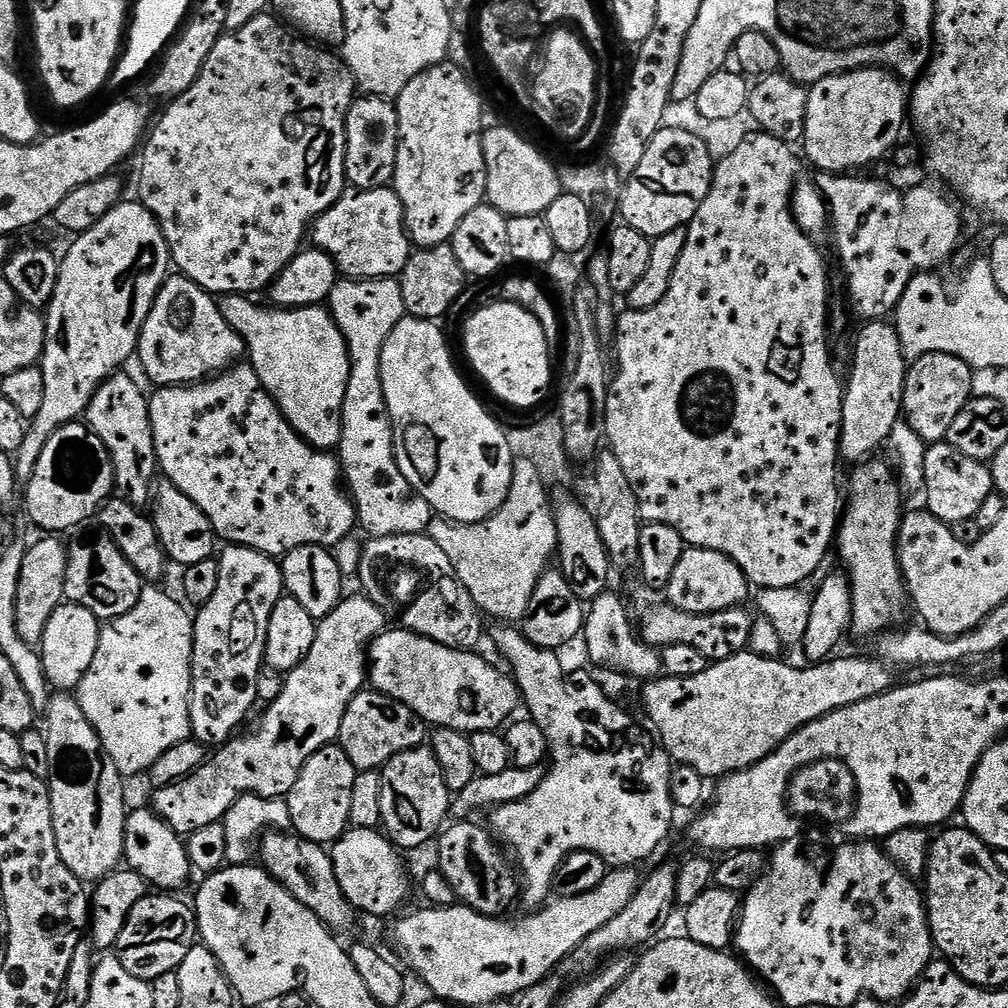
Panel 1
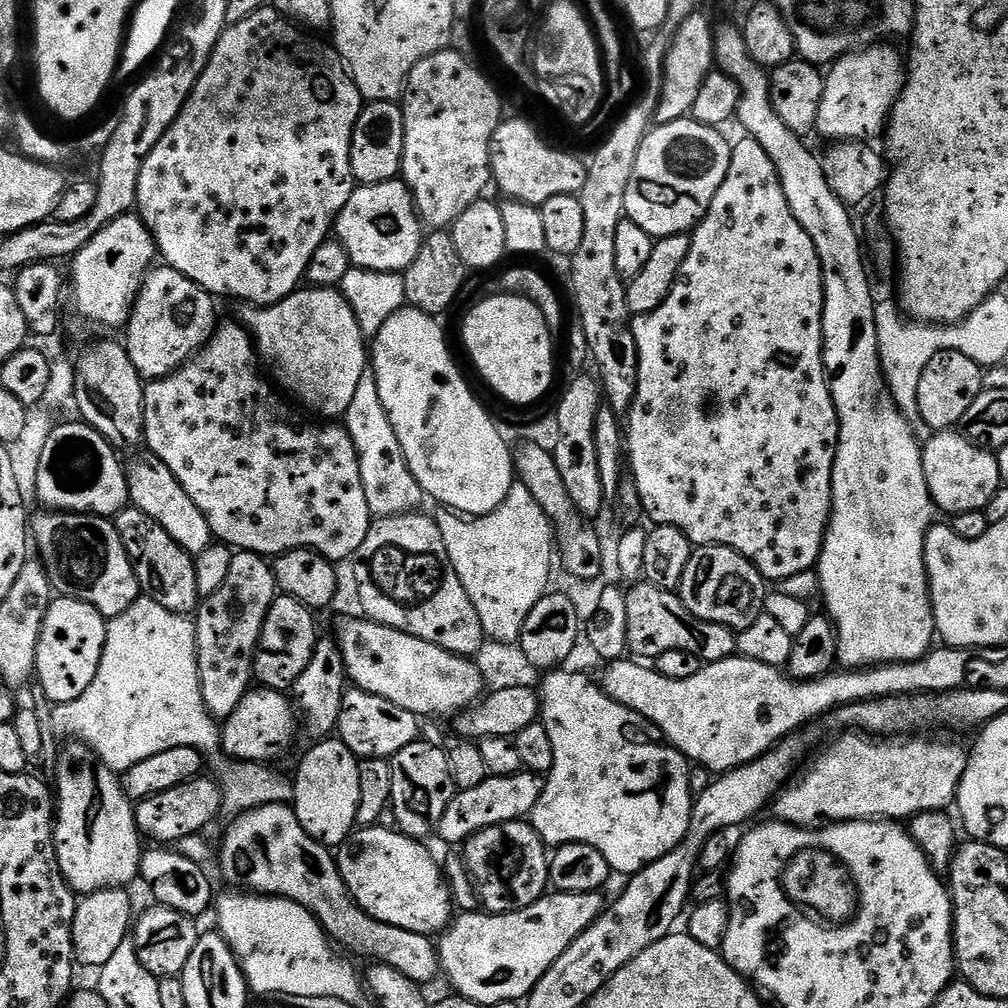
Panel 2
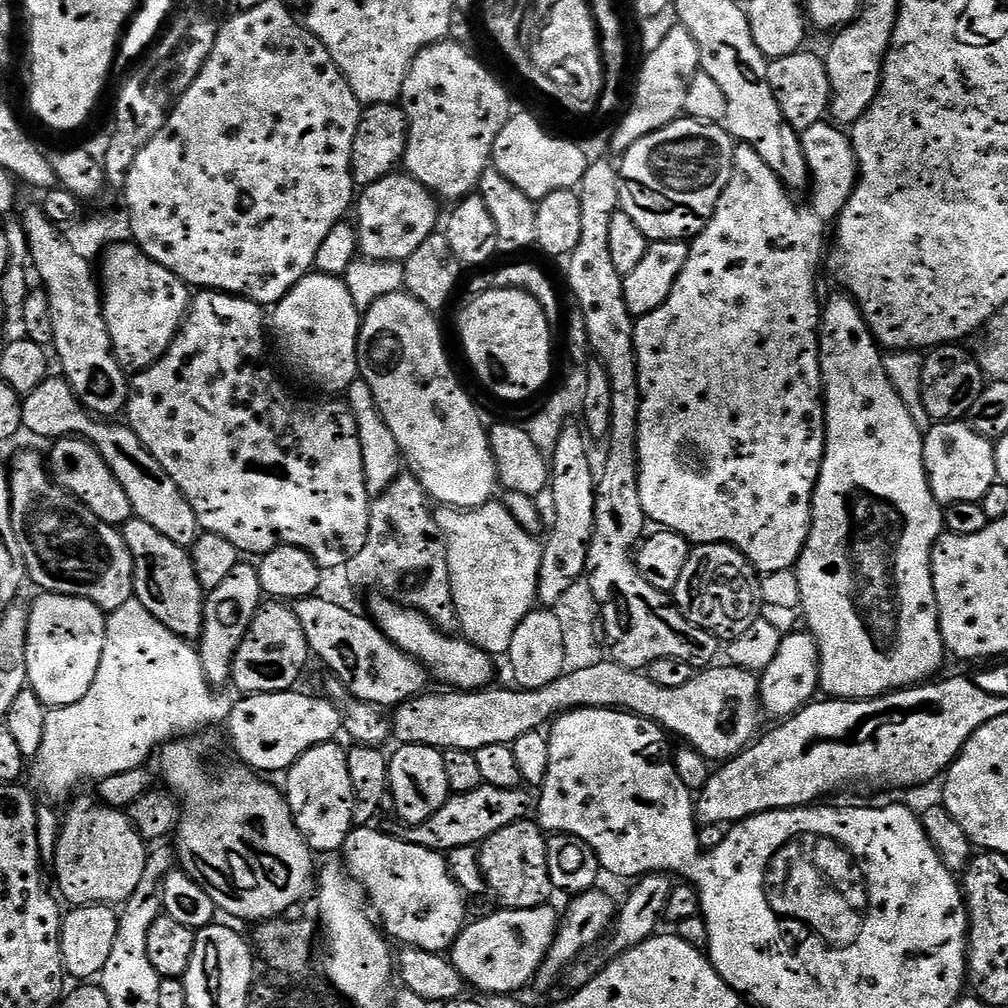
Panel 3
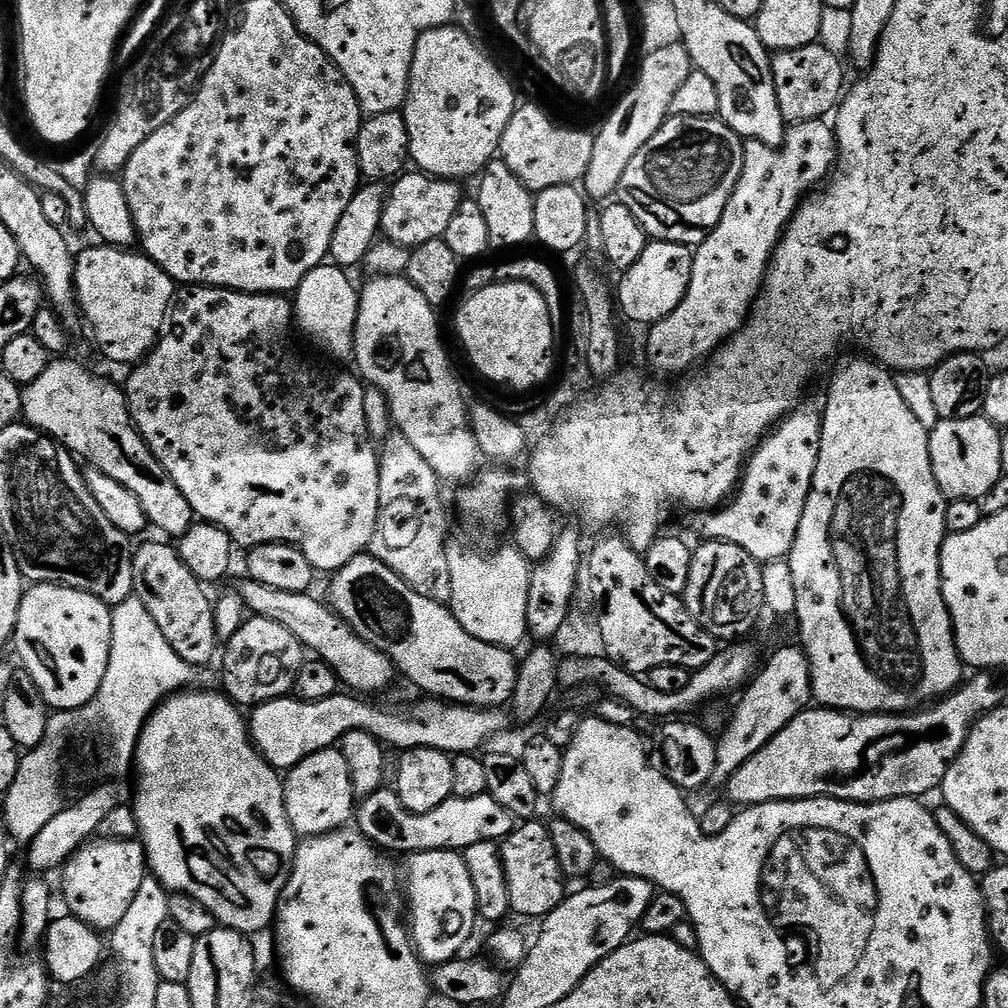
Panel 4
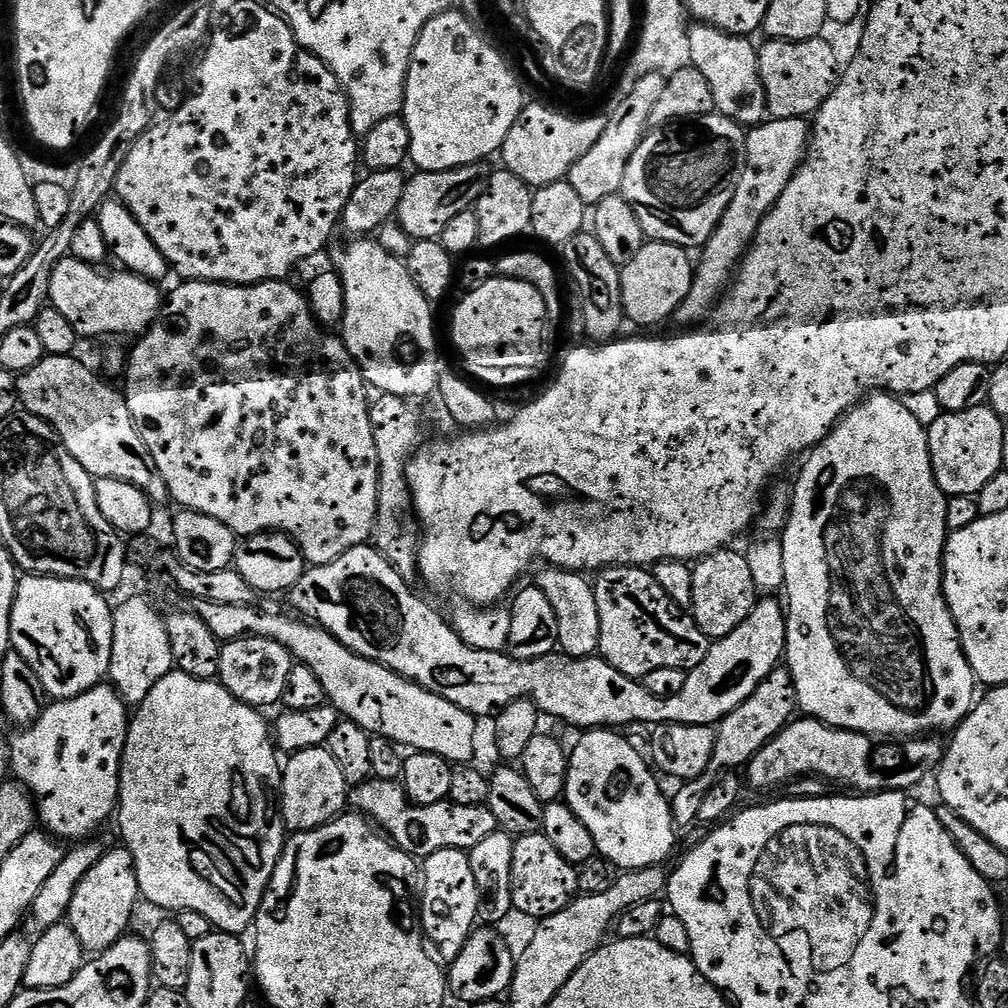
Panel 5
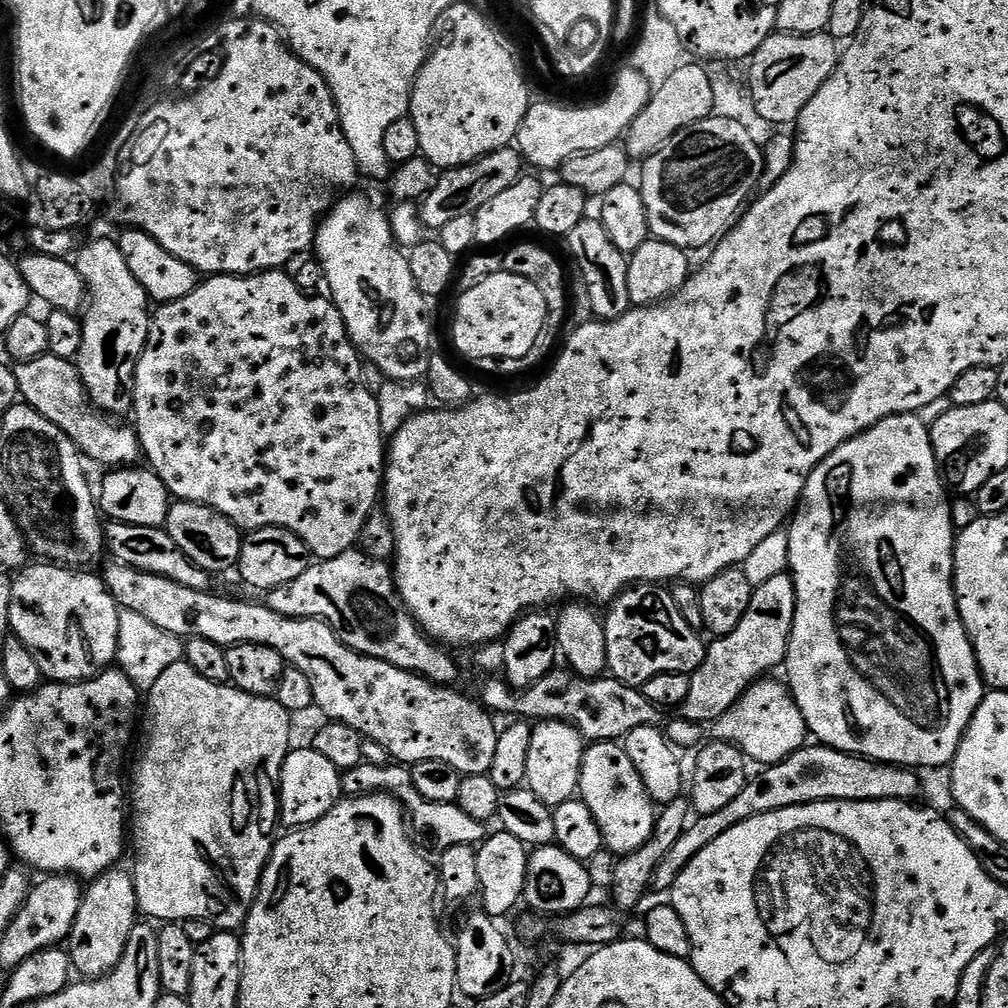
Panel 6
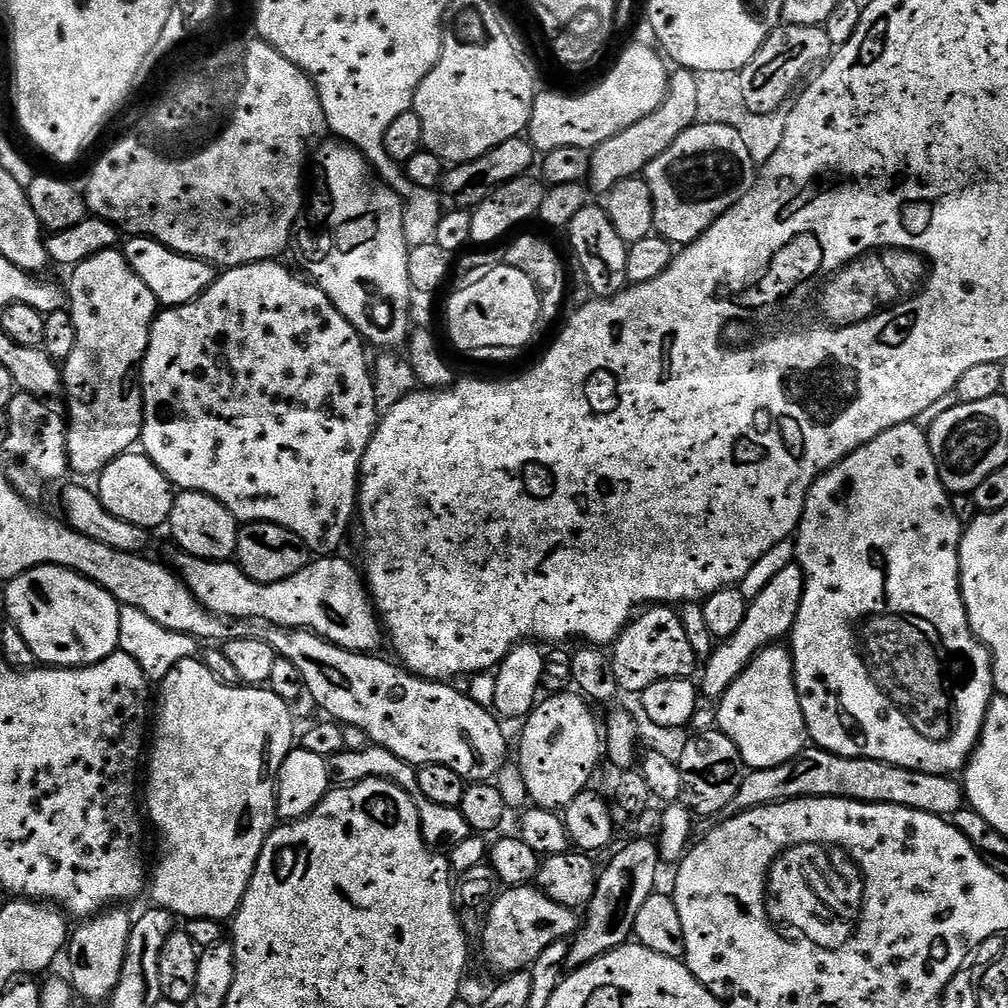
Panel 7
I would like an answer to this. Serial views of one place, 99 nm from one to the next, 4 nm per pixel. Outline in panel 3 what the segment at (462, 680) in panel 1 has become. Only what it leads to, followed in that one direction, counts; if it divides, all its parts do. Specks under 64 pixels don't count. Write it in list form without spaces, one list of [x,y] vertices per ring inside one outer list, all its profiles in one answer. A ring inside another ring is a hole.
[[[317,595],[308,596],[304,600],[295,601],[296,616],[302,622],[302,630],[306,634],[306,642],[311,655],[316,656],[329,668],[331,675],[340,679],[348,688],[349,694],[355,700],[375,704],[381,710],[395,709],[398,704],[405,704],[421,695],[429,687],[430,673],[424,665],[419,664],[410,654],[406,654],[382,630],[372,623],[367,615],[359,611],[342,610],[333,603],[324,602]]]

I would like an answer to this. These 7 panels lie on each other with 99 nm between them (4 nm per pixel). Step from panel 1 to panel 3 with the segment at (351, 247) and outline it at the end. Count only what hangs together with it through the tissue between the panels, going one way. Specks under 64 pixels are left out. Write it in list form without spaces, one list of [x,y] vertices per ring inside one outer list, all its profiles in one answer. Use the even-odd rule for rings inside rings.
[[[410,175],[387,176],[367,185],[361,192],[364,193],[361,196],[359,193],[354,204],[354,216],[356,212],[354,226],[360,239],[359,255],[365,260],[394,260],[397,262],[408,260],[410,254],[414,254],[414,250],[418,250],[418,246],[422,246],[422,242],[426,242],[426,238],[430,238],[432,233],[437,231],[439,224],[436,223],[439,220],[441,223],[442,212],[440,216],[439,206],[441,207],[441,205],[438,203],[438,197],[429,188],[422,186],[422,182],[418,182]]]

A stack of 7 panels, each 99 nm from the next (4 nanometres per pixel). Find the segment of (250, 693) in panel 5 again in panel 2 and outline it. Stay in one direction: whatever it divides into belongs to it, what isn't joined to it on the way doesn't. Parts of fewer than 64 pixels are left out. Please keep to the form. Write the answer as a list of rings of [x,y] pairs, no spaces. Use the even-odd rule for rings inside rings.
[[[277,595],[264,619],[256,657],[252,659],[252,675],[257,685],[277,690],[288,690],[306,670],[316,652],[316,620],[313,609],[298,602],[293,596]]]

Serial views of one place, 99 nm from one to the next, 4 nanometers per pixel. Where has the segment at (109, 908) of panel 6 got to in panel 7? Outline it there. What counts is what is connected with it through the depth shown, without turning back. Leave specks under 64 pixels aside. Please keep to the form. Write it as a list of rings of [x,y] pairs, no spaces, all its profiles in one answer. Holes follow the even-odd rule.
[[[116,906],[85,919],[81,923],[84,925],[77,932],[75,929],[71,933],[66,945],[66,960],[68,956],[66,976],[71,983],[73,993],[79,999],[81,996],[84,1000],[107,1001],[122,978],[134,920],[131,915],[128,917],[120,908],[123,907]]]

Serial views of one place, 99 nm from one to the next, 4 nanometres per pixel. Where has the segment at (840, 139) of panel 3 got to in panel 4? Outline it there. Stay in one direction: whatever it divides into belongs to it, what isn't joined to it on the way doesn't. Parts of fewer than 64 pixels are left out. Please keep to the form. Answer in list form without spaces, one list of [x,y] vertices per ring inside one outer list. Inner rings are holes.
[[[827,119],[791,125],[784,133],[784,143],[778,148],[766,146],[766,142],[744,140],[744,161],[738,186],[734,186],[734,194],[730,194],[730,202],[726,202],[718,226],[714,226],[711,234],[695,249],[694,270],[690,274],[690,290],[686,290],[686,298],[682,298],[674,314],[647,329],[648,360],[654,371],[665,372],[668,376],[691,373],[699,360],[707,361],[724,341],[732,339],[744,327],[760,289],[764,287],[764,276],[768,273],[772,254],[784,236],[784,229],[805,197],[831,177],[837,159],[836,129]],[[728,259],[732,259],[728,268],[712,268],[715,260],[724,264]],[[797,407],[788,413],[755,448],[752,449],[740,477],[739,485],[730,502],[706,512],[693,515],[692,528],[705,541],[721,540],[727,544],[738,546],[750,554],[761,565],[788,557],[794,546],[794,538],[798,538],[798,526],[802,522],[802,510],[806,510],[806,498],[810,494],[810,486],[814,482],[814,470],[818,466],[818,450],[820,449],[820,421],[822,412],[819,407]]]

